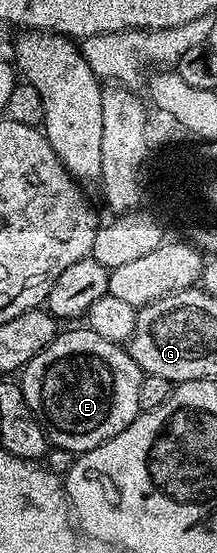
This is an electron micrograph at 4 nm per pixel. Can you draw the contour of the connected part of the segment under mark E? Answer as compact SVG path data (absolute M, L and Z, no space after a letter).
M89 327L57 335L47 348L27 360L20 387L55 449L91 452L116 438L140 415L142 369L121 343L102 338Z

